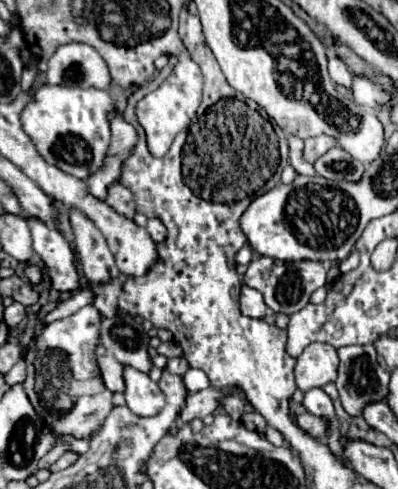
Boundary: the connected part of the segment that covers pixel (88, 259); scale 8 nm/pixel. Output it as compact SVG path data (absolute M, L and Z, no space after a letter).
M76 209L68 211L72 229L74 229L74 245L80 257L80 267L90 283L108 283L120 275L114 265L114 257L106 245L104 235L88 221L88 217Z

